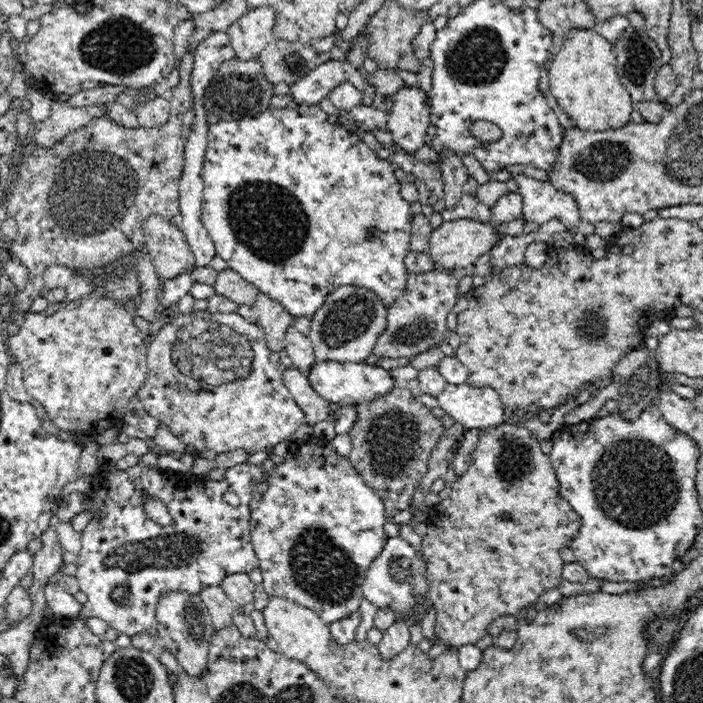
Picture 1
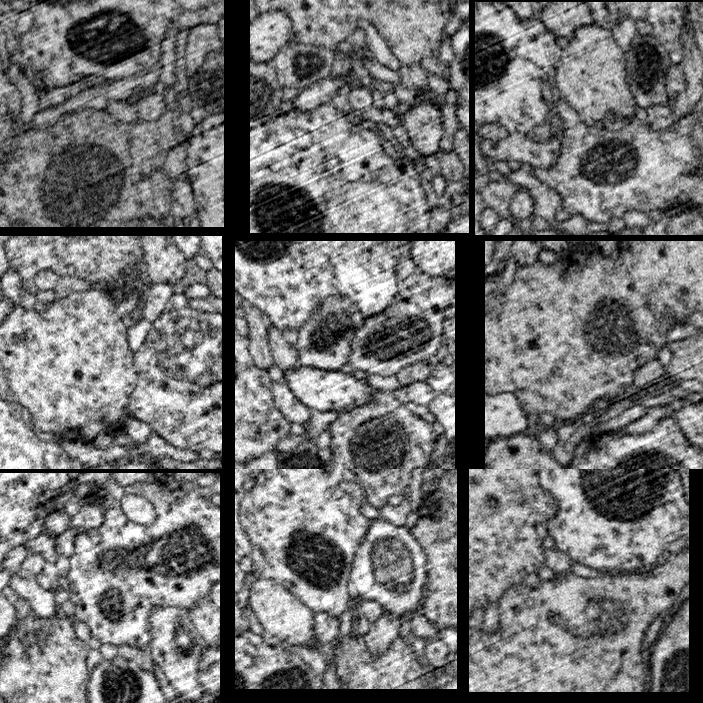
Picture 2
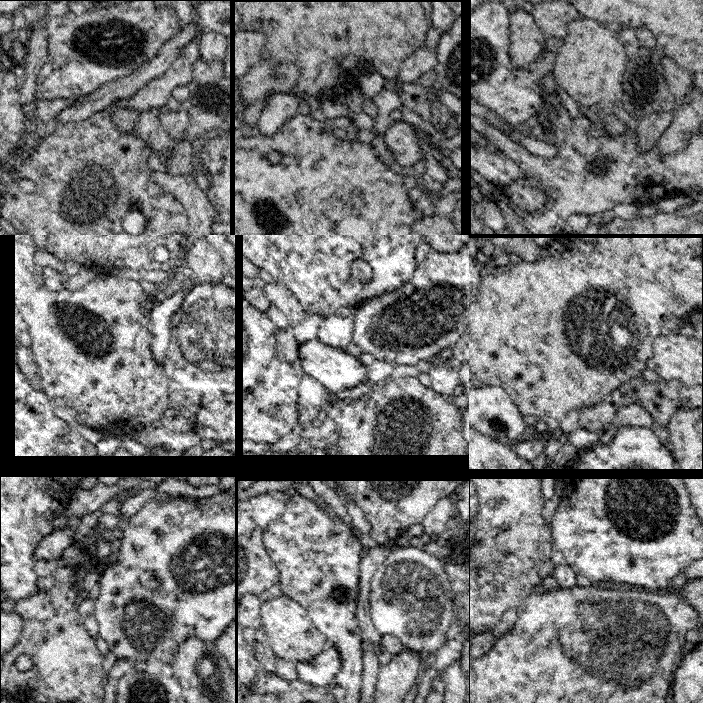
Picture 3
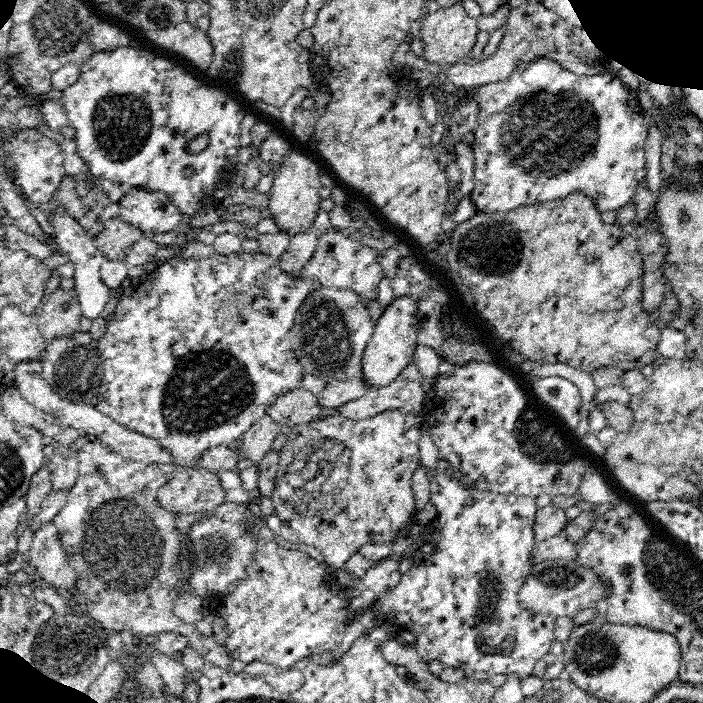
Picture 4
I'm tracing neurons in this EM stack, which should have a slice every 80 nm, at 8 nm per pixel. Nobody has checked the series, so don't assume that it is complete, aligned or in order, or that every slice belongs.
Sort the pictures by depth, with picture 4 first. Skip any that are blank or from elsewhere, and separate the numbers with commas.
4, 1, 2, 3

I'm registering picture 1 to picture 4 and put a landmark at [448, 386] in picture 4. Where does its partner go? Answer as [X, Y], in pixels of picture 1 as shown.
[331, 446]

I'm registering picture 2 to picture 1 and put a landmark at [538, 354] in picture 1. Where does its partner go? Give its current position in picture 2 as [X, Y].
[553, 360]

